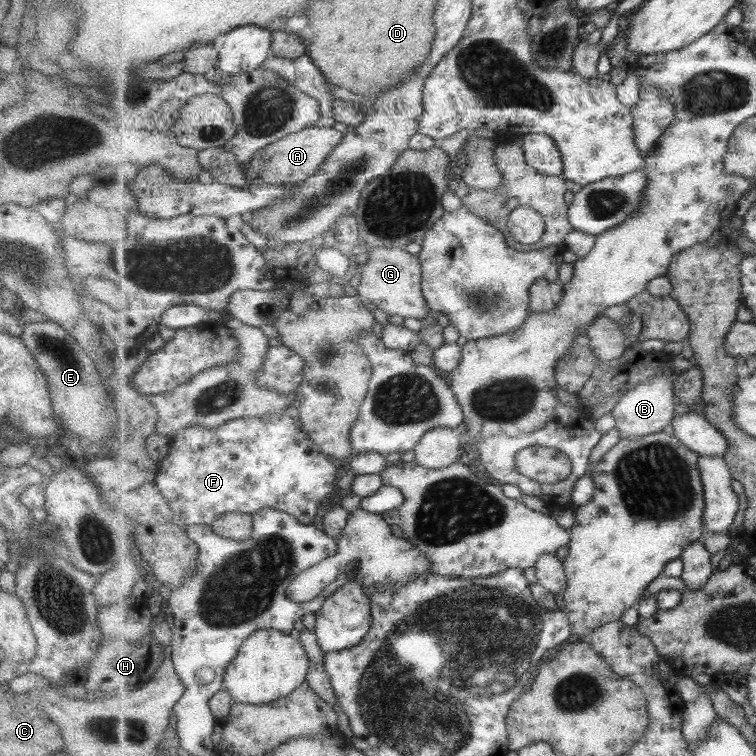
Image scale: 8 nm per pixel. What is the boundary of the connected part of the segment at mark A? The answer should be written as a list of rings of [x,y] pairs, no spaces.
[[[315,126],[305,128],[299,132],[293,132],[281,138],[277,142],[263,147],[255,153],[251,161],[251,167],[246,172],[249,183],[252,184],[275,184],[294,186],[296,183],[307,180],[313,176],[325,159],[331,154],[338,144],[345,138],[345,131],[335,130],[332,126]]]

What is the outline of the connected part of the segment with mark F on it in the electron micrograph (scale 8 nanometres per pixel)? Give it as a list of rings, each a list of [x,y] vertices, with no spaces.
[[[290,412],[237,418],[219,429],[183,428],[169,439],[169,456],[156,465],[154,482],[173,509],[173,523],[183,529],[192,525],[210,526],[226,512],[254,515],[267,507],[288,512],[302,524],[312,525],[321,502],[335,490],[342,473],[342,469],[329,460],[330,456],[311,440],[298,415]]]

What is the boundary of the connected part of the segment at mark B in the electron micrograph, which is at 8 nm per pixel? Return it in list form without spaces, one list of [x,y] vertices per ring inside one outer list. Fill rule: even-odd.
[[[655,376],[652,380],[637,385],[633,390],[629,390],[627,394],[618,399],[611,410],[617,422],[615,429],[620,433],[620,439],[663,432],[676,417],[678,405],[675,381],[668,377]]]

